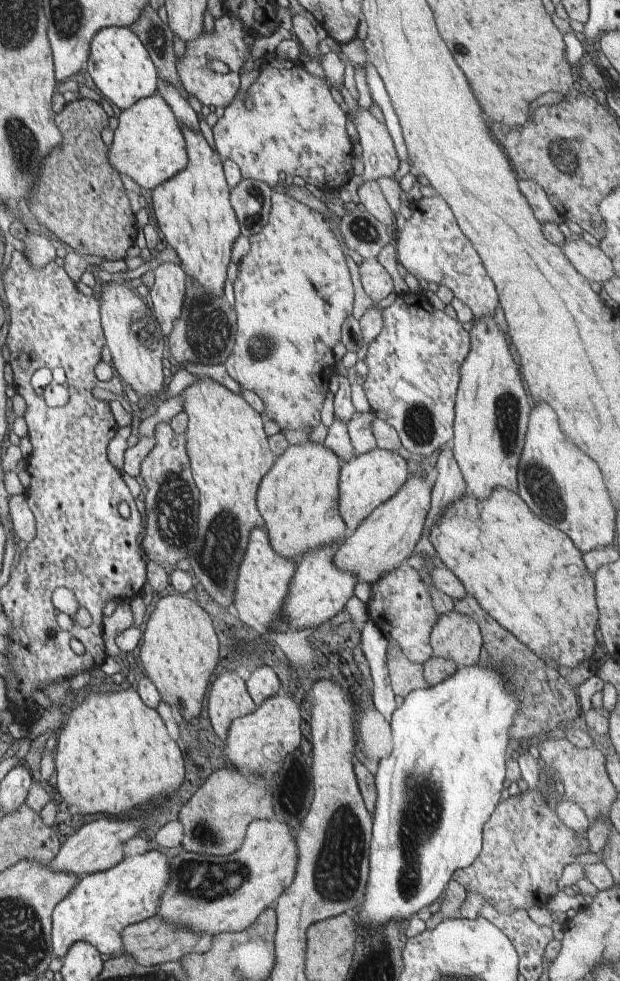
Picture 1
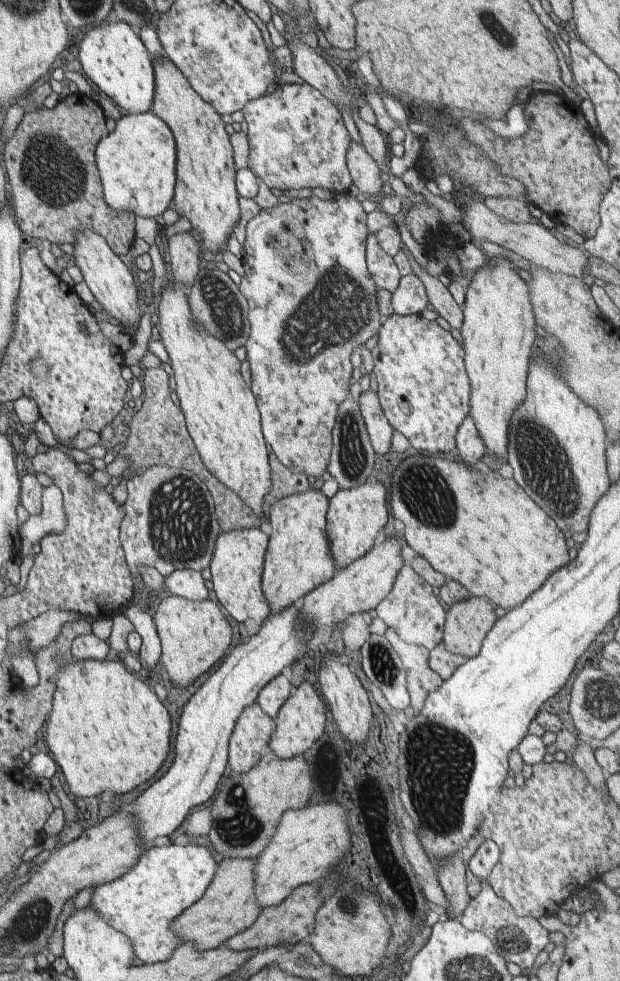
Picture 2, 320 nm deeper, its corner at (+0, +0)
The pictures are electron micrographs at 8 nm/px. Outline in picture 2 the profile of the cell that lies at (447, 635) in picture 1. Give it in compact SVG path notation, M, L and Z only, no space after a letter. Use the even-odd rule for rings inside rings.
M473 595L452 605L446 614L443 633L446 650L468 659L480 654L486 634L497 622L496 610L488 598Z

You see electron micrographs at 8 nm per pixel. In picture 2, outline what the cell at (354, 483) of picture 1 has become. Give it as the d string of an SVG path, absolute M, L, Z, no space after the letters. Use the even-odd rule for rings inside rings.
M374 478L375 482L364 482L358 488L338 492L329 499L327 511L327 534L330 551L334 556L337 570L342 570L350 562L362 558L372 546L382 537L388 522L388 504L386 504L386 489Z

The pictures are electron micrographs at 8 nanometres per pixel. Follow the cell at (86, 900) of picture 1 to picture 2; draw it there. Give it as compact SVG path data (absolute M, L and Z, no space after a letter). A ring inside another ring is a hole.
M175 843L162 848L150 846L130 871L112 882L98 885L90 906L99 917L130 938L138 962L163 962L181 944L180 938L170 932L170 922L202 898L217 868L212 850L206 846L178 846Z

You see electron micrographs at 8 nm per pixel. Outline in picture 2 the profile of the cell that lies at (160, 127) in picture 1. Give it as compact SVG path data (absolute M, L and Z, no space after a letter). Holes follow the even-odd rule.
M154 112L128 113L116 121L115 130L100 139L95 148L95 161L106 204L115 211L130 211L136 217L161 219L171 208L176 183L177 149L172 130Z

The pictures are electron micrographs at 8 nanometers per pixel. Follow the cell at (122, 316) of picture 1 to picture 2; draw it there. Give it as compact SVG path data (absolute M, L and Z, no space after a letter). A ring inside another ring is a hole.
M80 229L73 235L75 265L82 272L83 281L97 298L98 308L107 311L114 323L138 325L144 308L139 303L138 288L132 277L132 265L128 259L117 255L106 239L92 229Z

